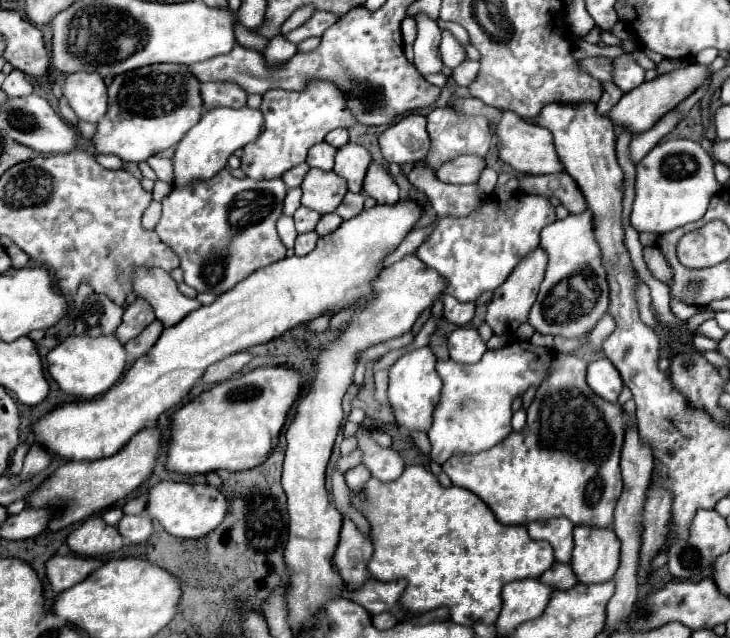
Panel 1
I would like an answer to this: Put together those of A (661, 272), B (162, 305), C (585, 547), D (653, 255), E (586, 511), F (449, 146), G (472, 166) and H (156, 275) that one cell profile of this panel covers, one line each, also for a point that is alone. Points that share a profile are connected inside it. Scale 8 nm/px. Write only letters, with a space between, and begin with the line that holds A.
A D
B H
C
E
F
G

